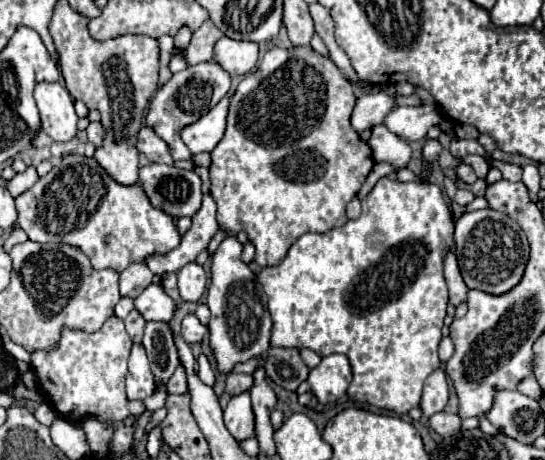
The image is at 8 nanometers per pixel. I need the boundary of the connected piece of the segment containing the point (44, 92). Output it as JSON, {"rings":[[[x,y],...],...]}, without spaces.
{"rings":[[[43,82],[35,86],[35,102],[41,114],[41,130],[55,142],[67,142],[77,134],[77,114],[73,98],[59,82]]]}

